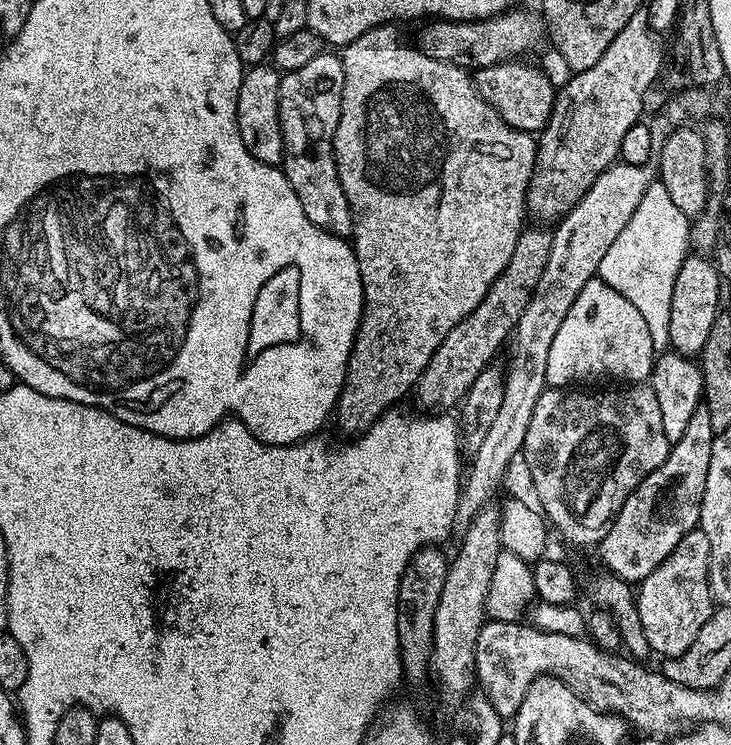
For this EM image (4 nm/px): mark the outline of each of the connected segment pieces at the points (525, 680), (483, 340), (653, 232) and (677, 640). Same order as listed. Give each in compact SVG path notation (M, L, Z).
M488 620L480 628L475 642L474 676L501 719L513 719L530 685L540 676L552 675L592 707L617 714L629 725L640 720L640 688L628 688L628 664L632 658L606 653L587 637L576 638L560 631L544 631L533 624L507 620Z
M525 227L521 231L518 242L514 246L514 254L510 254L510 262L506 262L506 270L494 278L494 282L486 290L482 302L442 338L442 346L434 350L426 370L422 370L414 389L424 410L452 410L459 405L470 386L474 386L474 378L482 374L482 370L493 363L496 351L509 343L515 333L518 322L522 318L522 310L530 306L530 298L534 298L534 290L538 290L538 282L542 279L542 270L546 270L546 258L550 258L550 246L553 233L547 227Z
M652 183L645 192L635 214L618 234L614 245L606 250L606 257L600 263L599 279L604 280L622 298L630 298L634 306L646 318L650 326L652 347L664 350L669 347L670 338L670 298L674 294L674 280L678 270L690 255L690 218L674 206L666 186Z
M695 530L686 534L673 552L648 577L639 582L634 596L638 618L642 622L642 630L646 630L646 642L650 642L657 657L660 655L660 658L675 658L686 654L694 638L698 638L698 630L702 630L702 626L706 626L706 622L712 617L714 601L708 585L709 562L710 538L706 538L704 532Z

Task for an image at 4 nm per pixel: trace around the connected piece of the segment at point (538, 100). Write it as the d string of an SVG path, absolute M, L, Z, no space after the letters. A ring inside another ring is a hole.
M519 59L506 60L503 64L475 69L474 79L478 94L503 118L514 130L539 134L550 122L557 85L540 68L532 64L520 64Z

